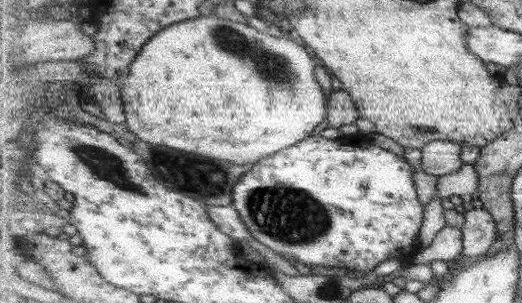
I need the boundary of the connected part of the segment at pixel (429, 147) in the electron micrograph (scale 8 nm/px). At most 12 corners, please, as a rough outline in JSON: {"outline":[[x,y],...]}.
{"outline":[[427,142],[422,168],[434,176],[463,167],[462,145]]}

